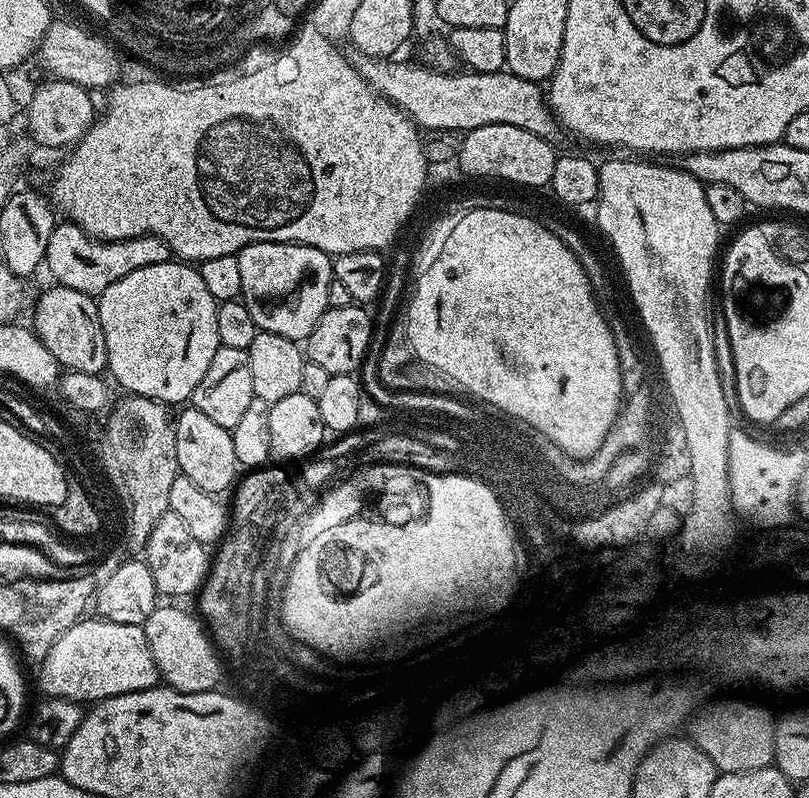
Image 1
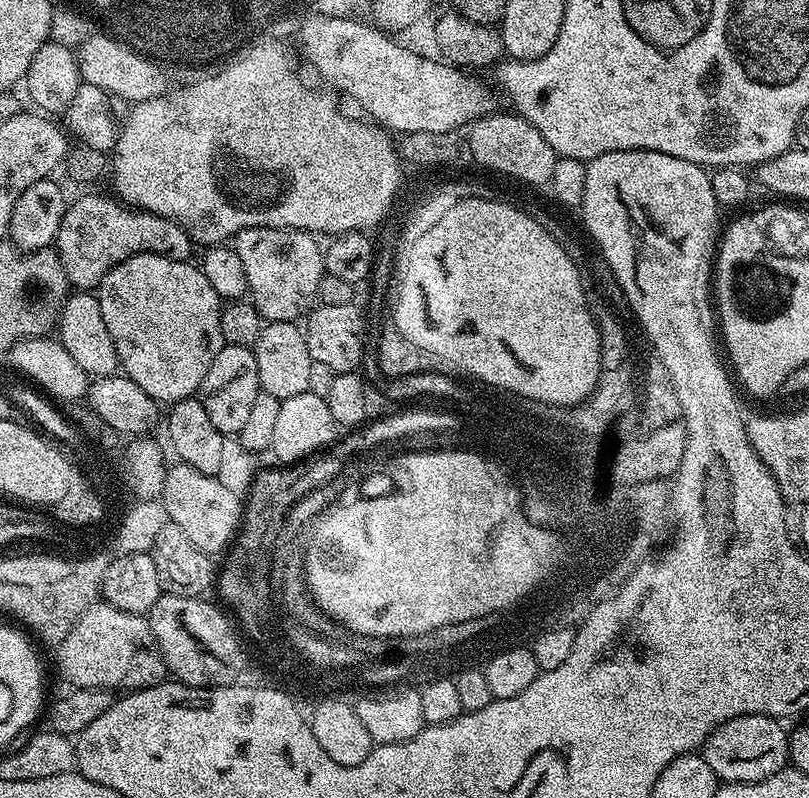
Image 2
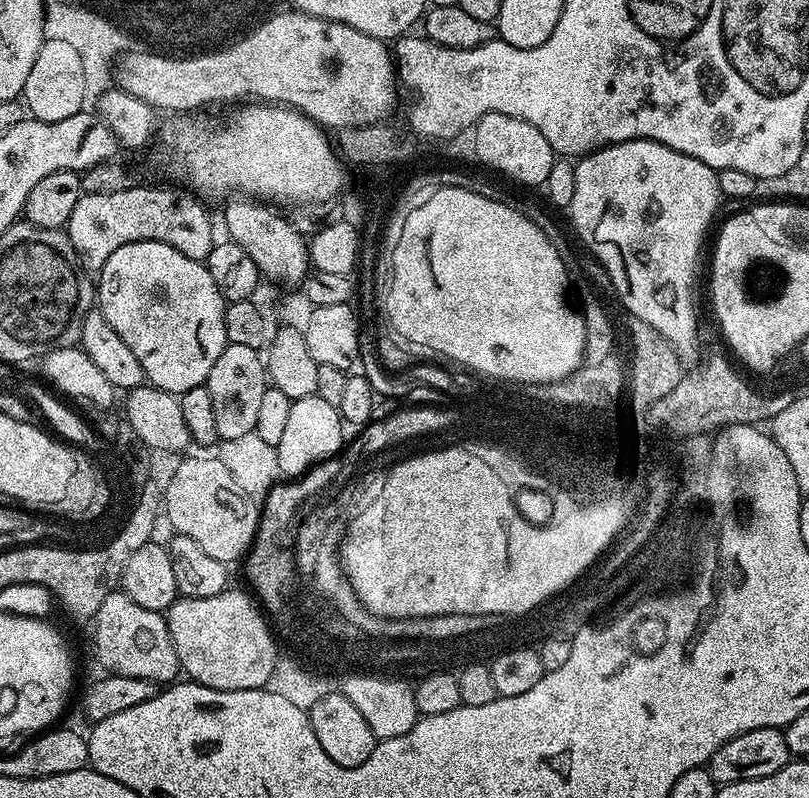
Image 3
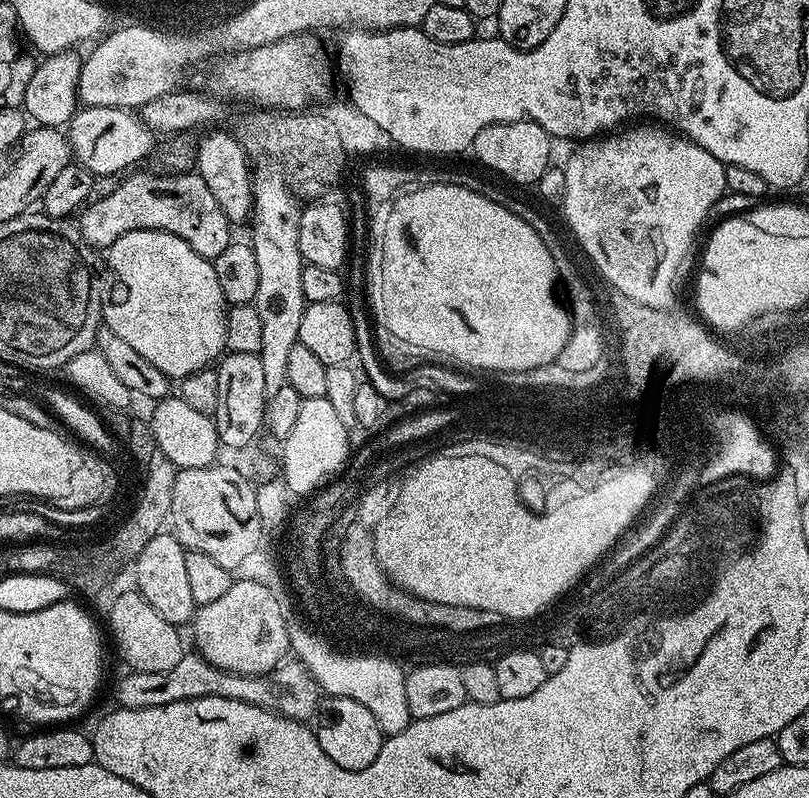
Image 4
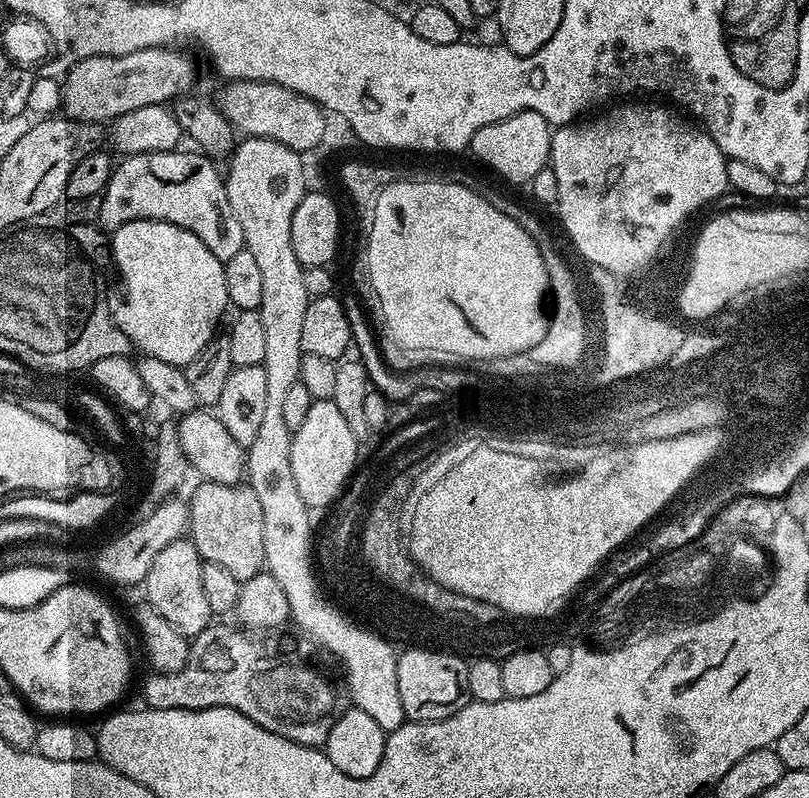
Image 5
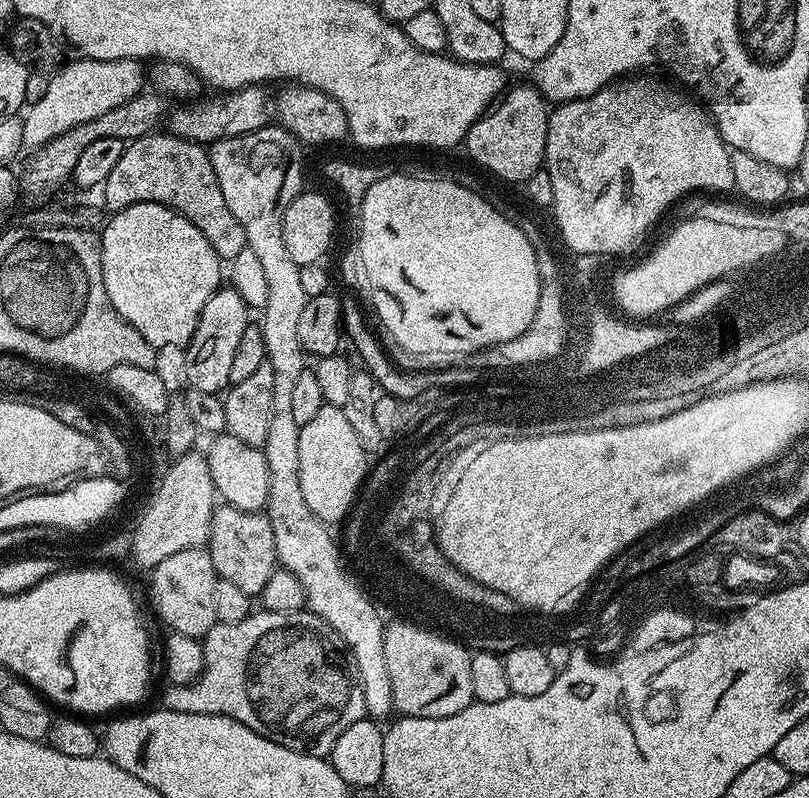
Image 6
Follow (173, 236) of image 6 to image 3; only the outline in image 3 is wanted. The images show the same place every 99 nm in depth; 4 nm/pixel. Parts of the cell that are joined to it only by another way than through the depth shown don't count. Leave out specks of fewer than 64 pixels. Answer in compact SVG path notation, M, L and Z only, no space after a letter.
M130 242L126 246L118 246L118 250L114 250L114 254L110 254L106 266L102 266L98 273L98 311L106 318L106 322L110 322L110 326L114 326L114 334L118 334L118 338L122 338L122 342L126 342L126 346L130 346L130 354L134 354L134 358L138 358L144 371L145 381L155 388L173 394L194 390L207 381L210 366L214 366L214 362L218 362L218 354L222 354L224 347L229 344L224 321L225 307L224 296L218 290L218 286L214 286L214 278L210 278L207 263L194 258L186 258L186 254L178 254L178 250L174 250L174 246L166 246L162 242Z

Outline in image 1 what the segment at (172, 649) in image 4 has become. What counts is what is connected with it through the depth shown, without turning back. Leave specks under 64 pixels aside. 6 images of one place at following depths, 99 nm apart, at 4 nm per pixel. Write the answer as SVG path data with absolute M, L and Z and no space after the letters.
M81 618L68 627L56 639L39 661L40 688L45 697L57 696L77 702L95 702L105 700L107 696L117 696L127 692L137 692L155 688L158 684L156 668L148 656L148 647L144 641L144 629L139 624L110 622L103 618Z

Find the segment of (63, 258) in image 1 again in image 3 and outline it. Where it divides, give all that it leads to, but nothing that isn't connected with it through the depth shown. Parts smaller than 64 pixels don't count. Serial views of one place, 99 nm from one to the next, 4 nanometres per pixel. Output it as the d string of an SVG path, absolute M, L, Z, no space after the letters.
M135 186L112 194L84 192L78 198L66 231L80 265L89 273L99 273L100 268L106 266L110 254L114 254L118 246L126 246L130 242L162 242L166 246L174 246L174 250L178 250L178 254L186 254L186 258L207 261L214 243L212 220L207 210L196 201L199 199L186 190L178 192L174 188L142 187Z

